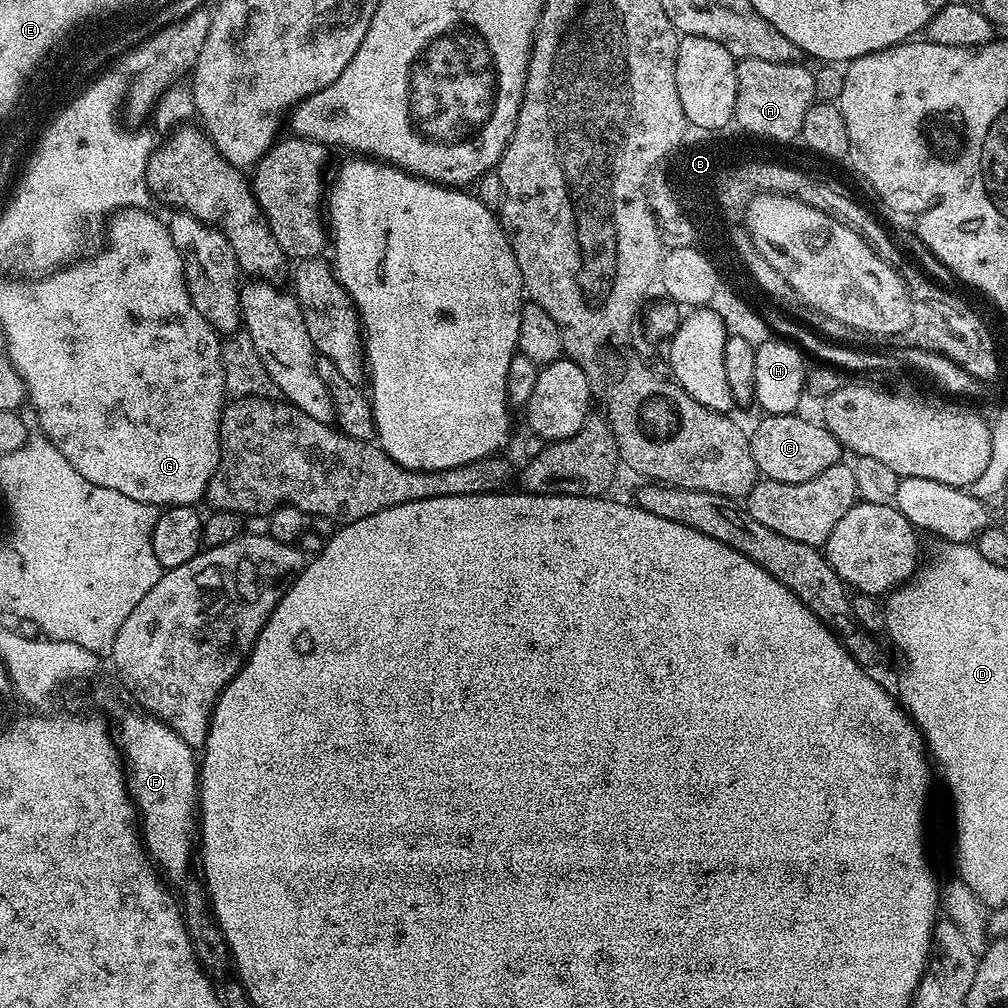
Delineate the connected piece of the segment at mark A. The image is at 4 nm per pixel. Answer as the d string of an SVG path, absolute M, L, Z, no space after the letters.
M750 58L749 60L739 61L736 65L736 73L738 74L738 94L736 95L736 109L740 113L740 120L743 124L748 125L747 135L752 138L755 136L765 136L768 140L796 140L802 130L802 118L806 118L806 110L810 110L810 106L816 100L816 87L814 86L814 78L812 77L813 69L803 68L800 62L787 64L786 62L762 62L762 58Z

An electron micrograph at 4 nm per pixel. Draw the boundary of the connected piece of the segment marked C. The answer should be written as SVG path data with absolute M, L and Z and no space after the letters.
M793 414L790 416L769 416L765 415L764 420L760 420L756 424L756 429L751 429L750 439L752 442L752 457L756 463L756 471L765 480L777 480L778 482L810 482L810 478L814 478L818 474L822 474L822 470L826 470L830 466L841 463L842 449L839 442L834 438L834 434L830 434L830 430L824 427L823 423L807 420L801 414Z

